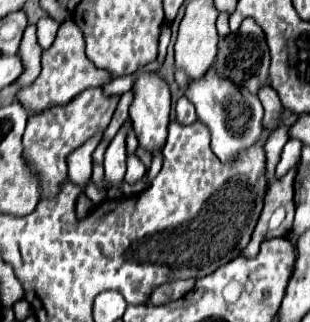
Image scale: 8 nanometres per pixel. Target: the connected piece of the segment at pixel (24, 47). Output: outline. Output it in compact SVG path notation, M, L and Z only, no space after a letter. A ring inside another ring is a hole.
M27 25L21 47L19 47L19 57L25 65L23 75L17 79L19 87L27 87L31 81L37 79L37 75L41 73L41 47L37 43L37 35L35 35L35 25ZM33 37L33 39L27 39Z

